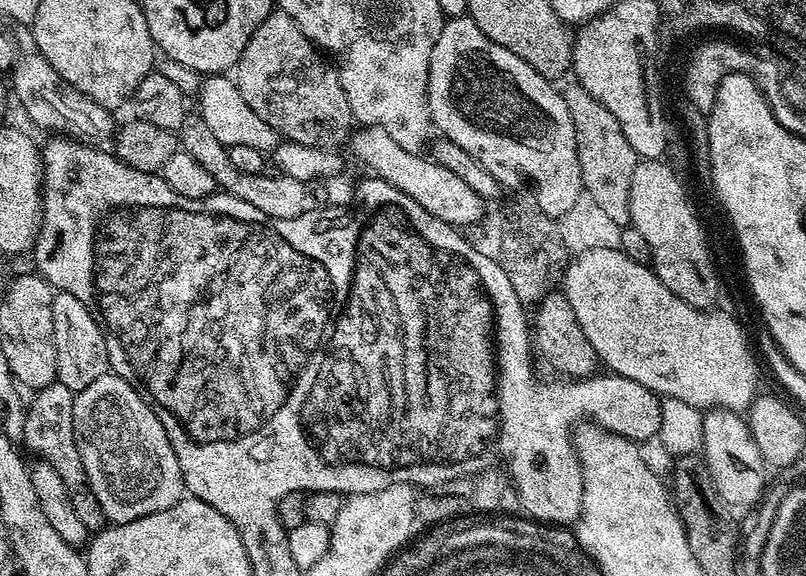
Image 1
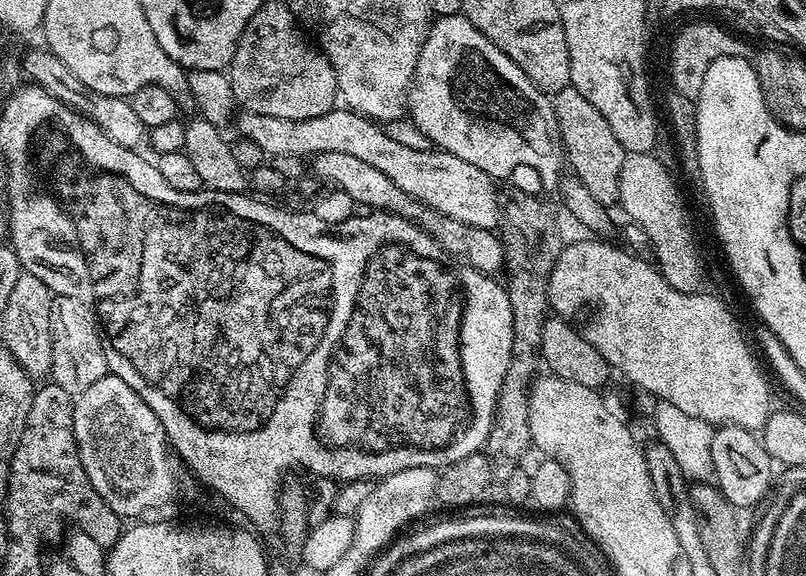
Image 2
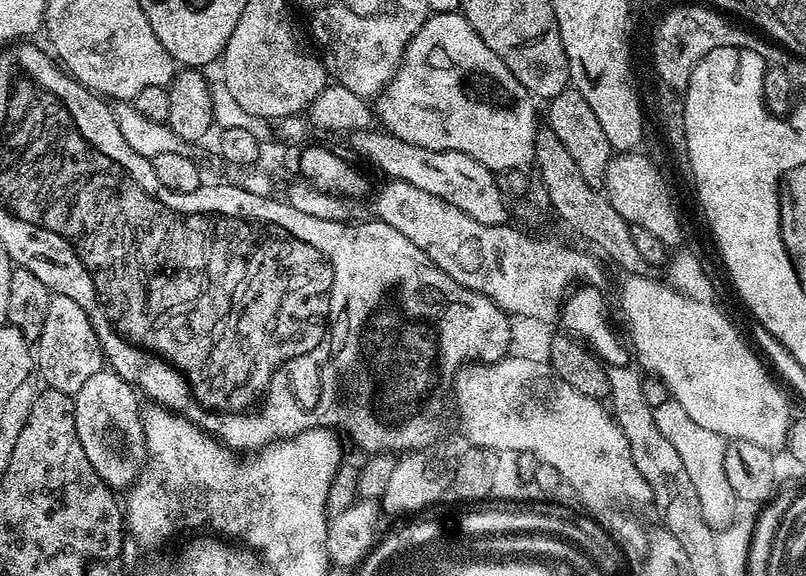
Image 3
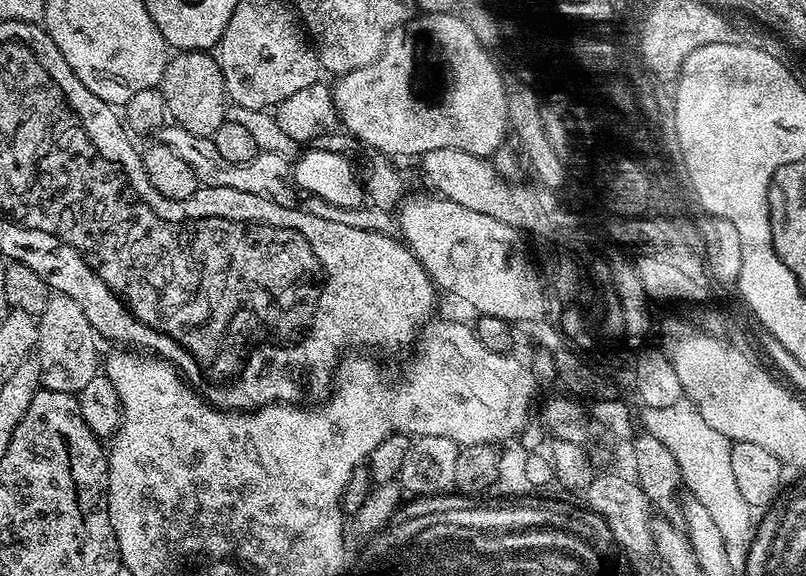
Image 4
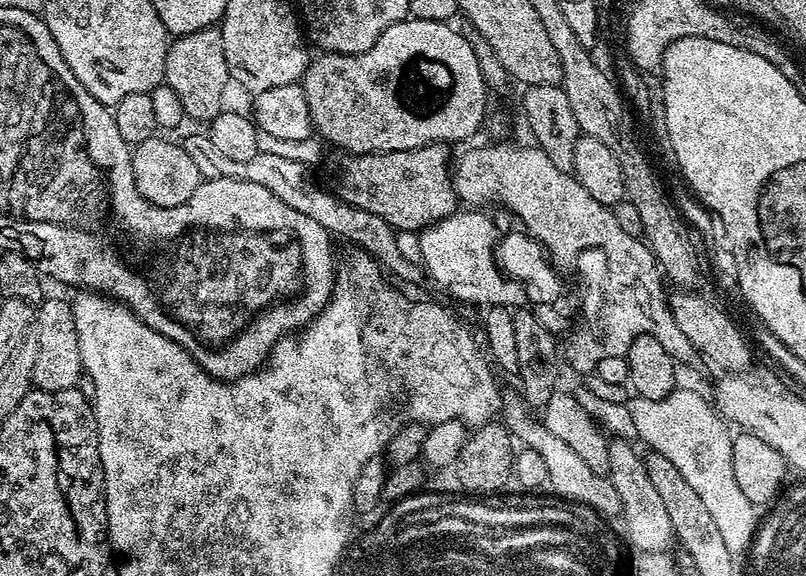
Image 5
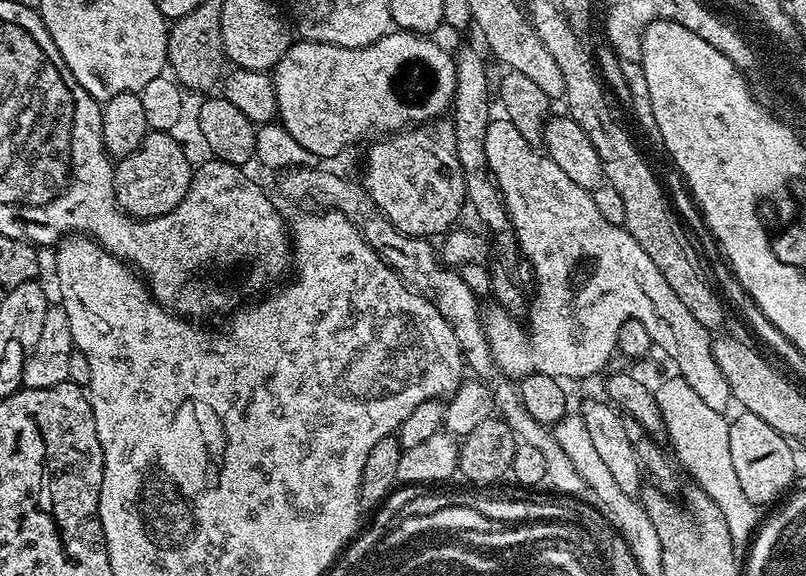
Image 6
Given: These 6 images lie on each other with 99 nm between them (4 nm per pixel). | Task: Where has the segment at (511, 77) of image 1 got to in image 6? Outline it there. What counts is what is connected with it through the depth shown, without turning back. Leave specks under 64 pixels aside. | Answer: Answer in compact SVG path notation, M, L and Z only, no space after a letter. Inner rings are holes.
M393 30L388 35L375 40L373 44L368 44L364 48L343 48L333 44L323 44L313 40L297 39L288 45L286 54L276 63L275 68L270 72L274 94L276 95L276 115L278 123L285 128L288 133L296 139L310 154L314 154L321 161L328 160L331 156L336 156L339 152L344 152L351 146L355 140L360 140L368 131L373 128L376 134L399 134L409 126L427 124L431 121L441 119L453 107L458 91L458 73L456 71L456 62L451 51L447 52L440 44L435 44L432 38L424 34L414 32L405 32L403 30ZM412 76L412 92L407 88L408 79ZM445 111L445 112L444 112Z

